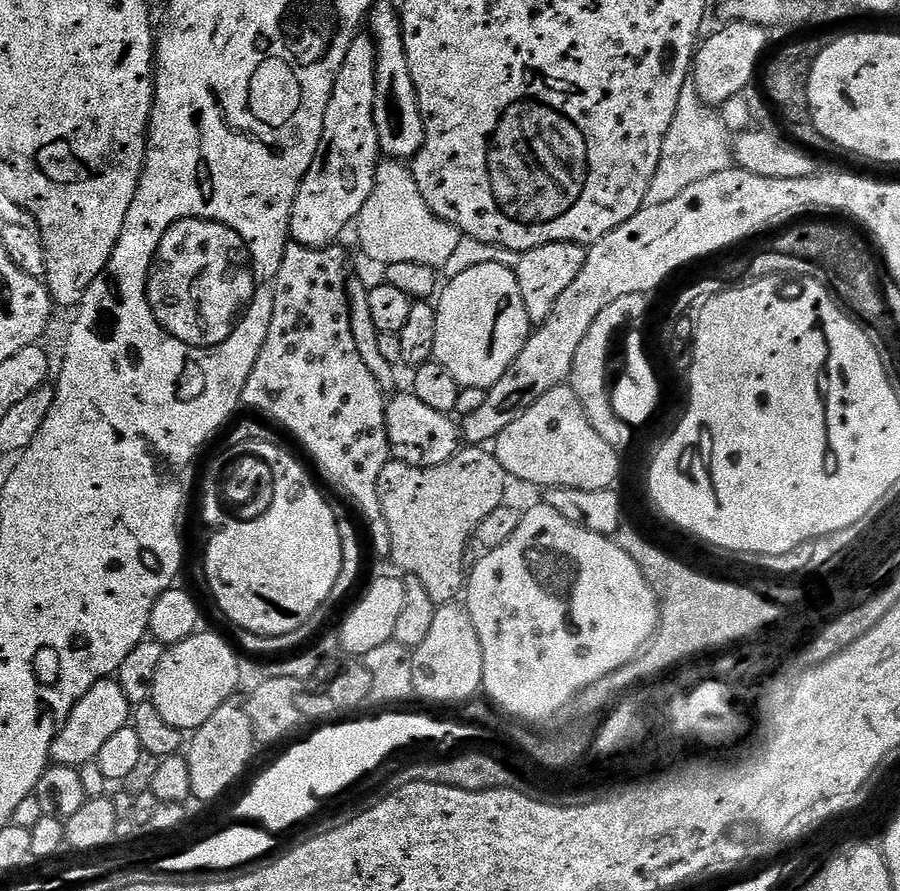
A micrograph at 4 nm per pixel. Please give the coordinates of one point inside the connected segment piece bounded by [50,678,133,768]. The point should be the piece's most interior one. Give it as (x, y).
(104, 710)

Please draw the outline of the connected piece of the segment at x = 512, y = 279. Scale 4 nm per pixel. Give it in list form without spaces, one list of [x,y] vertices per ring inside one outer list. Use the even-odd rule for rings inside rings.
[[[472,264],[465,272],[460,272],[448,285],[441,287],[438,292],[438,299],[435,301],[436,317],[438,318],[438,334],[434,334],[434,350],[436,351],[435,363],[446,366],[446,370],[450,370],[450,375],[454,377],[454,382],[458,382],[461,388],[482,388],[490,389],[499,382],[506,374],[506,370],[510,370],[510,366],[518,358],[518,354],[522,354],[522,350],[526,346],[529,336],[534,331],[534,325],[530,322],[530,318],[526,314],[526,302],[522,302],[522,290],[518,286],[518,278],[515,271],[511,267],[508,268],[504,264]]]

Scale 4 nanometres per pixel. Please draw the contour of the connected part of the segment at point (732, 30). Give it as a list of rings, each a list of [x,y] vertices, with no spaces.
[[[732,22],[724,27],[728,28],[714,33],[708,41],[705,39],[697,47],[696,59],[692,61],[690,80],[696,84],[701,101],[709,106],[725,104],[731,96],[741,95],[745,91],[743,88],[755,76],[757,79],[758,69],[765,59],[764,51],[768,48],[769,29],[762,28],[759,24]]]

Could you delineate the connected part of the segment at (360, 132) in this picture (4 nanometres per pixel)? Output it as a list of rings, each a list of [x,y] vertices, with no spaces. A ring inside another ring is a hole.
[[[358,34],[352,39],[350,50],[346,50],[346,62],[338,70],[334,90],[324,115],[324,143],[306,178],[300,184],[294,198],[292,217],[288,223],[290,236],[295,243],[307,248],[327,248],[335,245],[344,232],[344,227],[356,220],[375,186],[376,167],[382,160],[378,130],[374,126],[374,80],[376,78],[376,45],[371,37]]]

